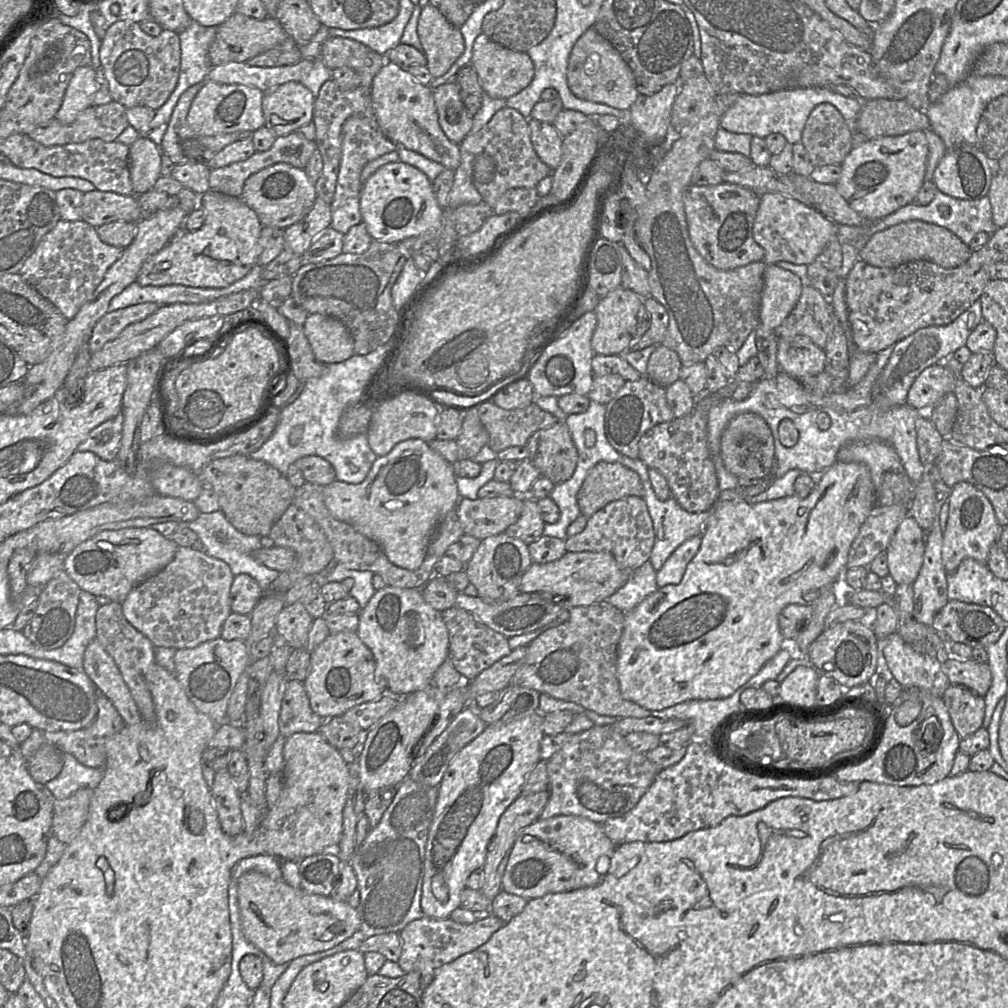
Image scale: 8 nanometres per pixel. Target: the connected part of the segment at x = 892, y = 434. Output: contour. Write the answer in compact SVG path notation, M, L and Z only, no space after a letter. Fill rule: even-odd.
M894 345L878 352L875 362L866 376L856 386L848 388L842 393L814 394L805 389L798 380L781 370L774 378L764 377L754 383L749 396L744 400L738 401L733 398L720 400L710 409L707 422L708 447L715 464L719 489L721 491L732 490L738 486L738 477L725 468L720 457L721 437L729 422L744 412L756 413L766 421L773 435L776 459L773 474L764 478L758 485L743 487L744 496L755 496L764 492L777 479L792 469L801 470L804 474L820 475L838 461L837 454L841 447L853 441L880 441L891 445L899 456L909 479L918 484L926 470L920 461L917 449L916 420L920 414L907 404L881 409L872 400L872 388L887 364L893 348ZM767 394L774 395L779 401L777 408L766 407ZM822 413L827 414L830 418L830 426L827 430L821 430L817 425L817 418ZM783 419L791 420L799 433L798 441L792 447L783 445L779 439L778 429Z

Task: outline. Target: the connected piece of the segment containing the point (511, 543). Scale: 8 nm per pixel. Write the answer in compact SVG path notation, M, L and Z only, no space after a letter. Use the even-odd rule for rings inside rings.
M501 533L481 540L478 549L466 564L465 572L470 583L478 590L478 597L486 601L502 602L520 593L521 578L532 564L529 545Z

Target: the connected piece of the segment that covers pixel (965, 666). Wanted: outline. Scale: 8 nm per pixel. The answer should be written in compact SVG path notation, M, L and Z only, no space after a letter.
M949 657L942 666L951 684L965 686L979 696L984 697L992 685L992 673L987 663Z

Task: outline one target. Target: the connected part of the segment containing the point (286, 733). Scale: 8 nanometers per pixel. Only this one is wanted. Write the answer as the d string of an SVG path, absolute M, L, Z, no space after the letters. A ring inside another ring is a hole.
M287 682L278 721L280 735L286 739L298 732L316 732L325 721L311 709L303 682Z

